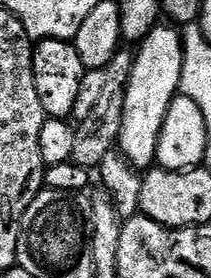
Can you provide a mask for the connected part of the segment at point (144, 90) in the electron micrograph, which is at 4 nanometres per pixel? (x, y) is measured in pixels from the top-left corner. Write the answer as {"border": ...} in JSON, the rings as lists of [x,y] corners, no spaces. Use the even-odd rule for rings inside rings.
{"border":[[[171,25],[155,27],[149,37],[145,37],[143,42],[138,44],[134,56],[135,64],[125,93],[125,117],[121,121],[117,147],[132,167],[147,169],[155,163],[161,125],[165,125],[165,113],[169,113],[169,105],[179,94],[183,36]]]}

